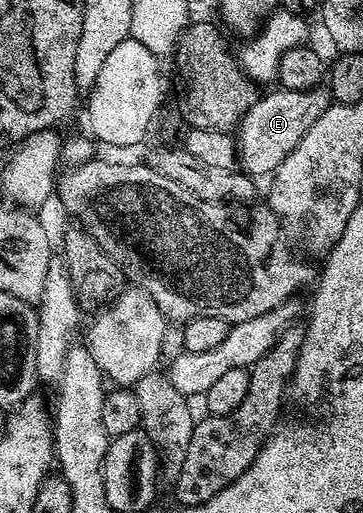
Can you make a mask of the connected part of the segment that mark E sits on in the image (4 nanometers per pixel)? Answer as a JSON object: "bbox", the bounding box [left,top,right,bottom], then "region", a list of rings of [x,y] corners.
{"bbox":[234,85,330,177],"region":[[[321,85],[311,91],[286,91],[272,89],[269,95],[261,94],[256,104],[240,119],[234,131],[234,146],[238,152],[238,163],[253,177],[271,176],[290,157],[290,153],[306,137],[306,129],[322,117],[330,105],[330,91]]]}

